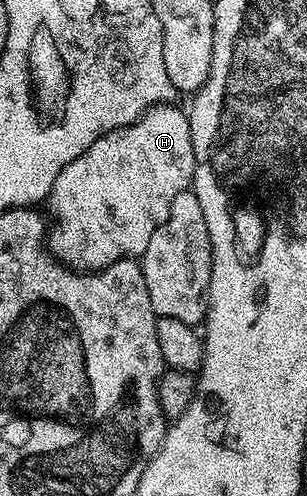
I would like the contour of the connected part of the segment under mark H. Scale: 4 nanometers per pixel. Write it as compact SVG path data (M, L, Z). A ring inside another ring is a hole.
M175 104L151 106L133 124L122 126L97 140L93 140L93 144L89 144L89 148L84 150L81 156L77 156L77 160L73 160L69 164L65 164L65 168L61 168L61 176L57 176L49 195L52 214L50 217L53 219L53 225L47 236L47 245L51 253L64 266L80 272L90 272L102 270L103 267L108 266L110 262L117 261L118 258L141 256L145 252L145 248L149 248L149 240L152 238L153 232L157 232L157 228L161 228L161 224L165 224L165 220L169 216L169 208L173 205L173 199L181 192L192 189L195 181L195 157L193 156L193 140L191 139L191 119L186 109L178 110L177 107L178 105Z

